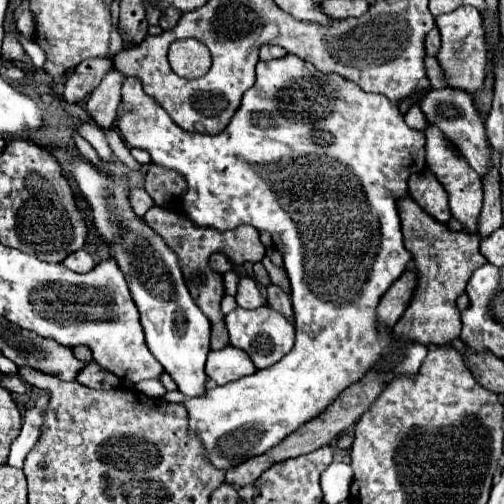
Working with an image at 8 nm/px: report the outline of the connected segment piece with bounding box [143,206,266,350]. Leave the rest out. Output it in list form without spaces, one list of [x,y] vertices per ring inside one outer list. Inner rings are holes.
[[[153,206],[149,209],[143,219],[151,228],[154,228],[154,232],[158,236],[164,238],[164,242],[170,246],[170,250],[174,250],[174,254],[178,256],[178,264],[180,264],[180,270],[184,274],[184,280],[186,280],[186,286],[190,290],[192,300],[200,306],[200,310],[212,322],[212,350],[220,350],[220,348],[228,346],[224,316],[220,312],[220,302],[224,298],[222,276],[212,274],[212,270],[208,266],[208,258],[214,252],[224,252],[228,258],[250,258],[256,262],[258,262],[258,258],[262,260],[266,248],[262,246],[262,242],[258,238],[258,230],[254,226],[240,226],[240,228],[230,230],[230,232],[218,232],[214,228],[198,228],[184,214],[169,211],[159,206]]]

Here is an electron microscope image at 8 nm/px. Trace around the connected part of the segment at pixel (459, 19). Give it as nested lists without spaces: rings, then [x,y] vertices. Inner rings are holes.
[[[462,6],[454,12],[442,14],[436,18],[436,26],[442,36],[442,50],[438,52],[438,62],[442,64],[448,84],[452,88],[462,88],[470,96],[476,94],[476,90],[482,88],[482,82],[486,78],[486,44],[482,34],[482,14],[474,6]]]

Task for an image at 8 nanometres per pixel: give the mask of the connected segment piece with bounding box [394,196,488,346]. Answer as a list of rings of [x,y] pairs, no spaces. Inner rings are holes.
[[[410,196],[398,202],[398,210],[402,218],[404,244],[412,252],[414,266],[418,270],[418,288],[408,310],[396,322],[394,334],[420,344],[446,346],[460,336],[460,312],[456,308],[456,298],[466,290],[472,272],[488,262],[480,254],[480,236],[464,230],[450,230],[446,224],[440,224],[426,214]]]

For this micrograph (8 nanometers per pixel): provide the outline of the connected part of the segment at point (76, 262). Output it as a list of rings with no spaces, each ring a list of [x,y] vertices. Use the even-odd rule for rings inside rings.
[[[78,250],[70,256],[66,256],[62,264],[74,272],[90,272],[94,268],[94,260],[86,250]]]

